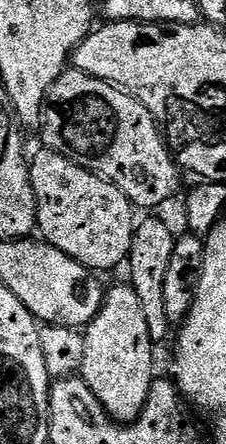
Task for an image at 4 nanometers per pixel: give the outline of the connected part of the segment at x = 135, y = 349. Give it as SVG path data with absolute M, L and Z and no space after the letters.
M129 284L114 286L105 291L100 312L85 327L86 351L80 376L92 388L96 400L114 417L116 422L127 424L135 422L144 412L148 392L156 377L154 371L154 346L156 339L148 332L148 319L144 317L144 307L140 305L140 296L136 296L134 287Z

